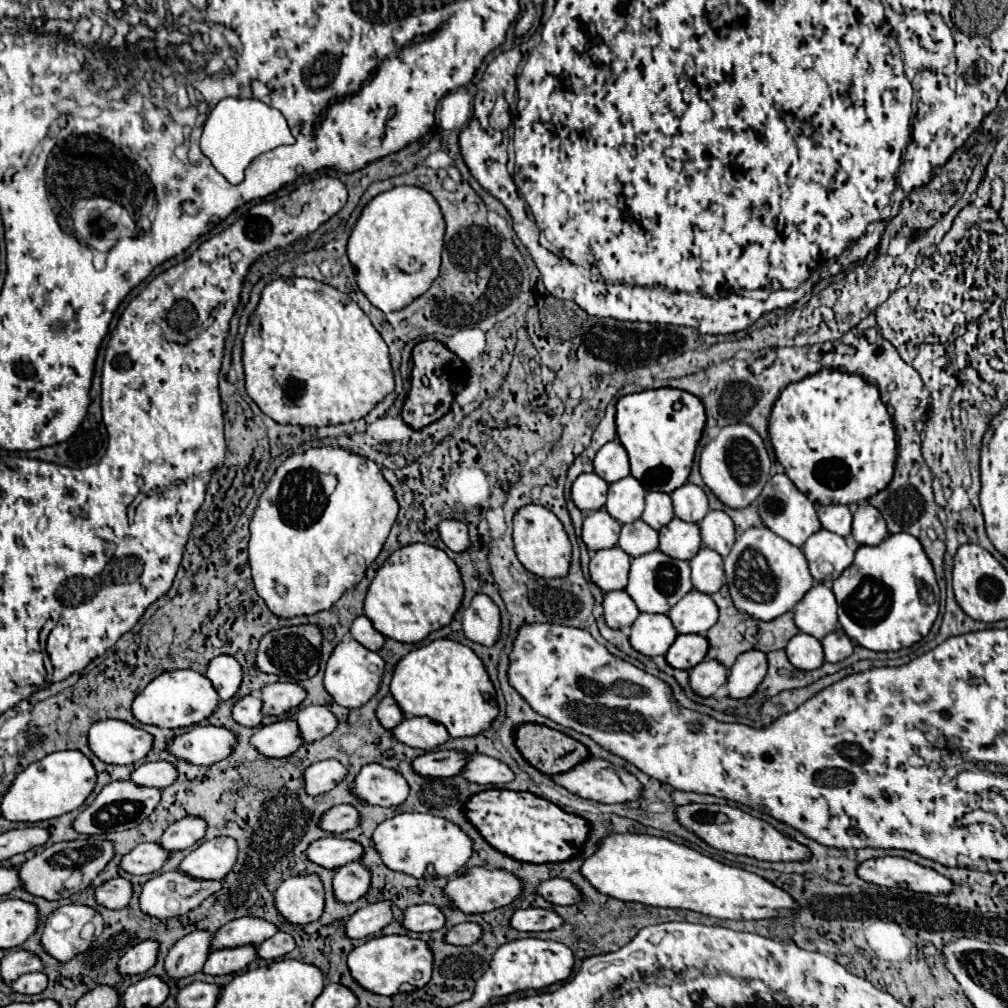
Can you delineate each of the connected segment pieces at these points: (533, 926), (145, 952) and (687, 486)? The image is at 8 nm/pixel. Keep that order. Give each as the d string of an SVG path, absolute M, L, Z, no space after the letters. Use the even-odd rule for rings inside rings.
M520 909L512 915L512 927L518 931L552 931L562 925L562 917L552 909Z
M140 941L132 949L128 949L126 955L120 959L118 971L122 975L146 973L150 967L154 967L158 959L158 949L160 949L158 941Z
M684 483L670 497L674 501L674 515L680 517L682 521L698 523L710 511L706 493L694 483Z

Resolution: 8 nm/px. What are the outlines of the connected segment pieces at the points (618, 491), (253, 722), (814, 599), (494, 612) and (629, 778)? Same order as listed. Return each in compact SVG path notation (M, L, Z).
M632 475L624 477L616 483L610 483L606 509L620 523L632 523L642 517L646 491Z
M244 697L240 699L232 709L234 721L246 725L246 727L258 727L262 723L262 701L258 697Z
M816 583L794 607L794 621L802 633L824 639L838 627L838 603L830 587Z
M480 593L472 599L472 605L464 611L462 627L470 641L490 647L500 637L500 629L502 629L500 609L488 595Z
M588 759L580 765L576 765L574 769L566 771L566 773L560 773L560 775L554 775L552 777L558 785L566 787L568 791L584 797L584 799L592 799L592 801L598 801L598 803L626 803L626 801L634 801L642 795L642 783L632 775L628 773L626 769L614 769L610 761L604 761L604 759Z

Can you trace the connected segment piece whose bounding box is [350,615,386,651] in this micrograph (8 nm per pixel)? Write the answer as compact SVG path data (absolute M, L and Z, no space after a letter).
M360 615L354 623L352 623L352 637L358 641L358 643L362 643L366 649L370 649L370 651L380 651L382 649L382 645L384 645L384 635L382 633L378 633L376 629L374 629L374 625L372 625L372 621L366 617L366 615Z

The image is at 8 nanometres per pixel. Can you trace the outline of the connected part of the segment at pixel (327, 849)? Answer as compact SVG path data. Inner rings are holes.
M330 835L330 837L314 841L308 847L306 855L310 861L314 861L326 869L338 869L342 865L348 865L350 861L360 859L364 855L364 847L358 841Z

